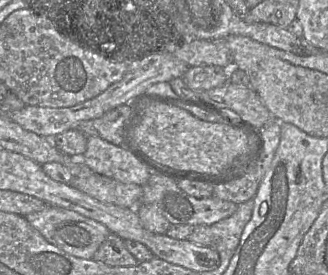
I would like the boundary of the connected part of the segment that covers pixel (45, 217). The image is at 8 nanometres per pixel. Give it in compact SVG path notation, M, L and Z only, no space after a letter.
M46 206L43 210L24 217L48 242L72 256L83 259L92 259L99 246L111 233L102 223L60 207Z

